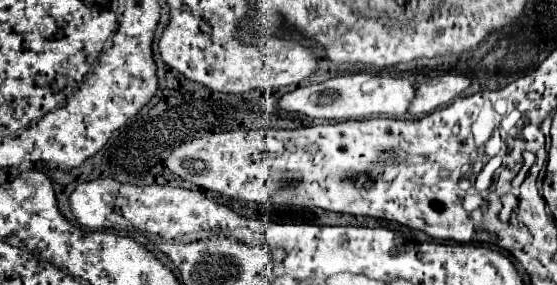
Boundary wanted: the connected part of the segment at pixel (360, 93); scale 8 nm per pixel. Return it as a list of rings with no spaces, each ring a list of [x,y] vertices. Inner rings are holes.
[[[365,72],[335,76],[321,84],[299,86],[297,90],[285,94],[279,100],[279,108],[287,112],[301,112],[311,118],[327,120],[351,120],[351,118],[369,118],[369,116],[403,116],[407,114],[411,100],[415,98],[415,86],[405,78],[393,76],[373,76]]]

